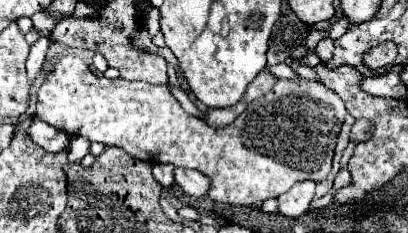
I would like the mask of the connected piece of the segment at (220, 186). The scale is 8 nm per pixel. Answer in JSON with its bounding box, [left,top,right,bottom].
[37,56,347,206]

